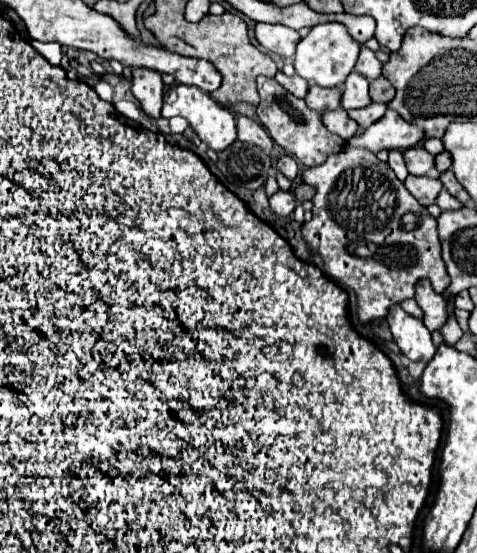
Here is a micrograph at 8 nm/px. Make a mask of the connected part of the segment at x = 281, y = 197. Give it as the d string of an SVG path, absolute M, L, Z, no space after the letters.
M278 190L276 194L270 196L270 206L278 216L290 216L294 212L294 208L296 208L296 198L294 198L294 194L290 190L288 192Z

